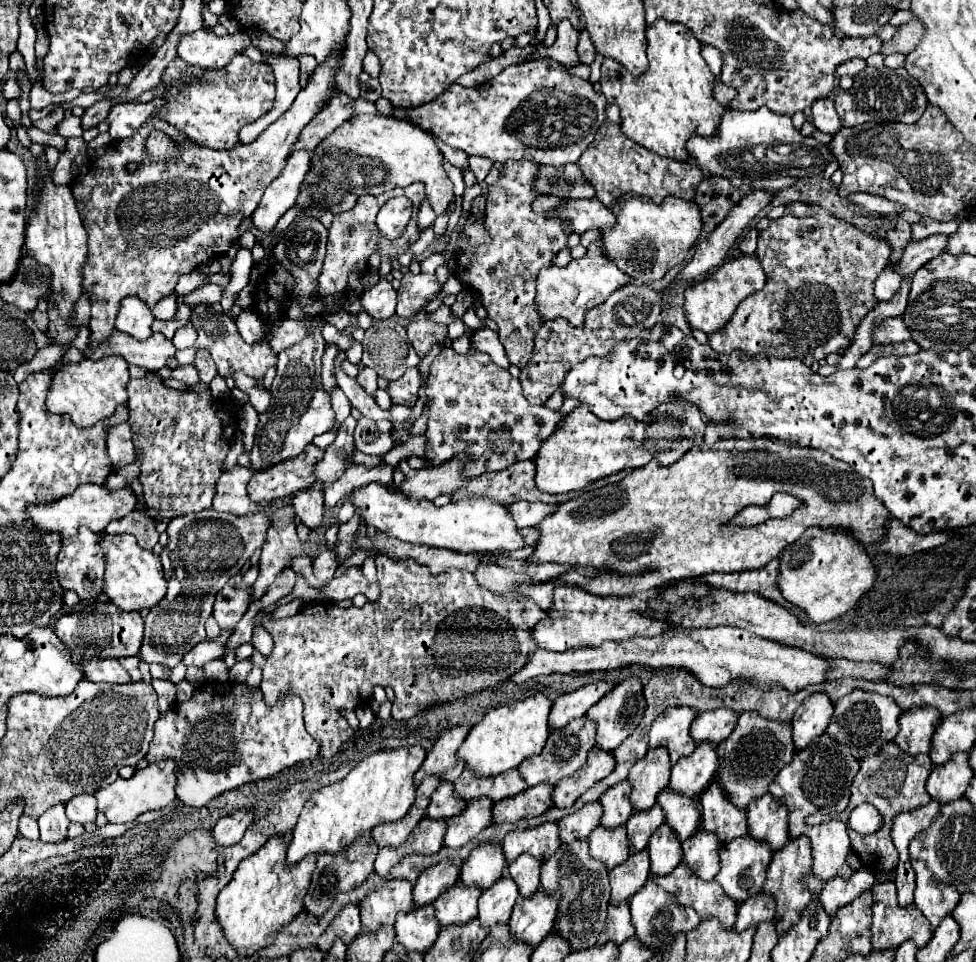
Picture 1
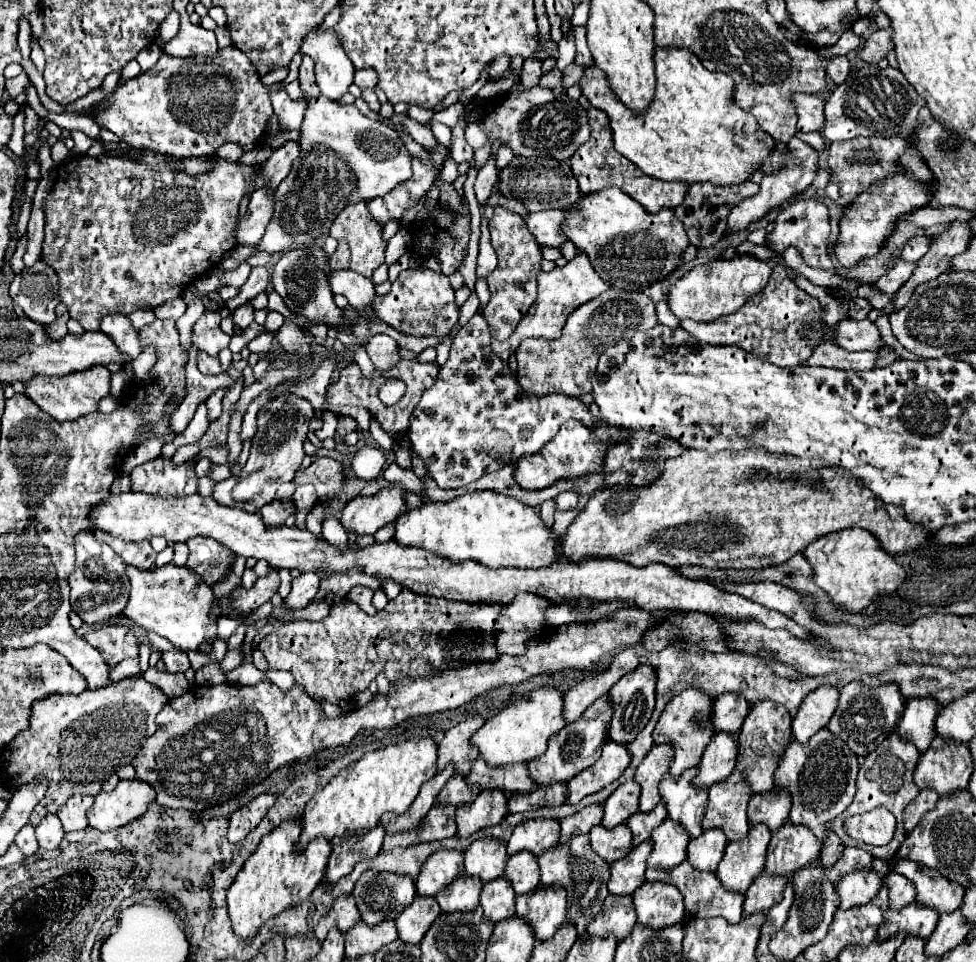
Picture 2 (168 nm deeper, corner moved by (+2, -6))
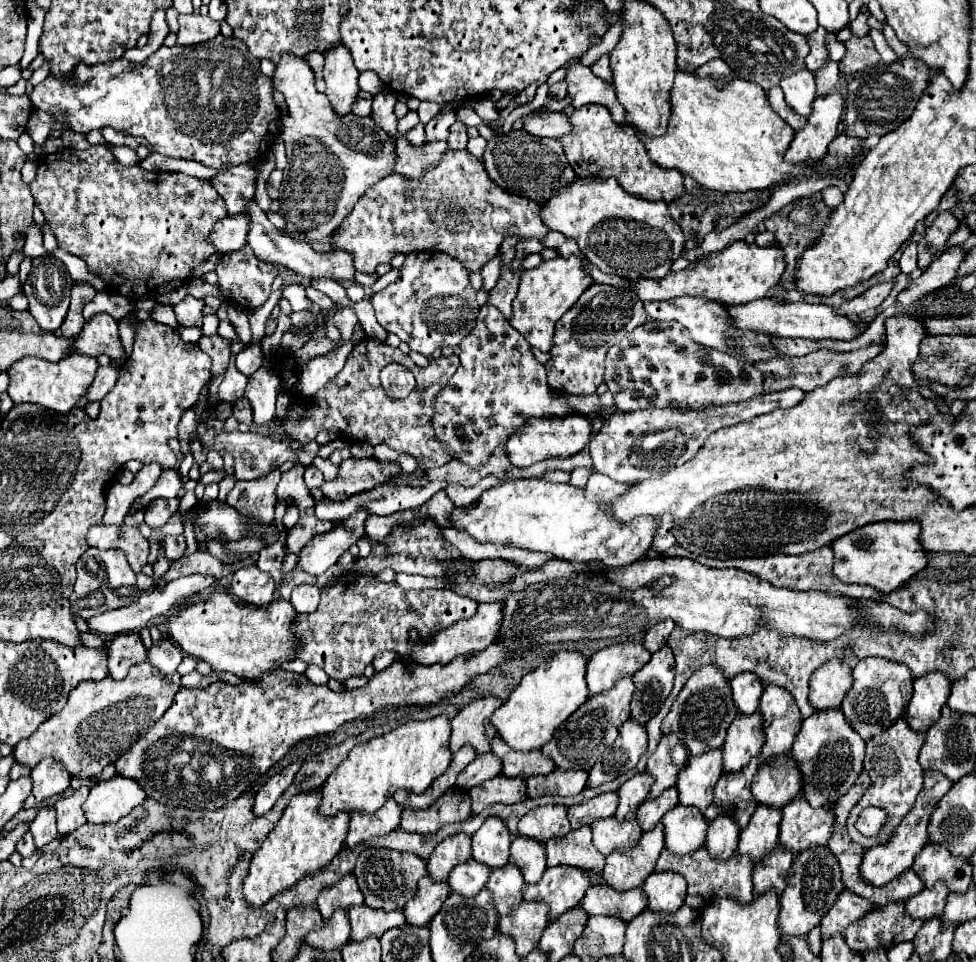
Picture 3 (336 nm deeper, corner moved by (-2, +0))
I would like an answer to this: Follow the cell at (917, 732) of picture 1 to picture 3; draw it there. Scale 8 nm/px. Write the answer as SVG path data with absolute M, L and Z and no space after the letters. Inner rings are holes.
M928 673L914 681L914 693L906 707L906 721L912 731L926 733L938 721L942 707L950 695L950 681L942 673Z

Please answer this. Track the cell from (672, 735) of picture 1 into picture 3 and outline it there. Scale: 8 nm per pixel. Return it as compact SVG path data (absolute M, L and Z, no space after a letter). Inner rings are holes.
M704 665L694 673L680 695L676 697L670 713L662 721L662 733L674 733L686 745L690 755L702 755L710 749L718 749L726 737L726 729L734 721L738 711L732 705L730 683L722 677L722 671L714 665Z

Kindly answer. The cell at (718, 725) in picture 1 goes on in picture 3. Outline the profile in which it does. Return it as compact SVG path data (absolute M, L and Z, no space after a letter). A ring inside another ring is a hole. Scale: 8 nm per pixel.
M740 673L738 677L730 679L732 687L732 701L742 715L752 715L758 709L758 699L764 691L764 685L754 677L754 673Z

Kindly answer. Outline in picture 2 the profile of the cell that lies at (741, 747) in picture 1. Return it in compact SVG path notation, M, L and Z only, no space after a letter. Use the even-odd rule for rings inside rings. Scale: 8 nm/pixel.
M768 699L762 703L752 705L740 733L740 753L736 761L736 769L742 771L750 783L752 793L766 793L774 787L774 771L782 759L784 749L792 741L792 717L786 707L778 703L770 703Z

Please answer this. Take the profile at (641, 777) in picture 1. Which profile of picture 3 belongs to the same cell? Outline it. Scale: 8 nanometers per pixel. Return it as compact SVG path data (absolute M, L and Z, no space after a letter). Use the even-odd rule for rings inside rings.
M664 735L660 739L658 749L646 763L646 773L650 773L654 777L654 785L650 789L652 799L656 799L662 791L676 785L676 773L686 765L686 757L688 755L684 753L684 745L682 745L682 741L678 741L678 737ZM676 745L678 745L678 765L672 763L672 755L670 755Z

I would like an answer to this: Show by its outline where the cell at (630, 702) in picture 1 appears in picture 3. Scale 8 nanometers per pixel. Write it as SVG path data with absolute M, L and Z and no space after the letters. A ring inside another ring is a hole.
M664 645L638 673L634 673L632 681L636 685L636 691L630 701L632 721L644 725L658 713L658 709L664 705L666 697L672 691L674 667L676 667L674 655L670 647Z

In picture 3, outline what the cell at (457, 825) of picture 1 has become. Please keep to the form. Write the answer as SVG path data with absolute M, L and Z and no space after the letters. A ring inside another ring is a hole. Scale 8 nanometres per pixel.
M496 777L488 783L482 783L474 789L468 791L470 799L472 799L472 815L478 815L482 809L494 805L494 803L504 803L504 805L512 805L518 801L526 799L526 781L520 777Z

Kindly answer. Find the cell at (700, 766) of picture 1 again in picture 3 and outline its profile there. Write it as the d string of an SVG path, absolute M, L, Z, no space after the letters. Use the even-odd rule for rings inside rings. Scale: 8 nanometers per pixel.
M754 713L750 717L736 717L728 727L726 741L722 749L722 771L724 773L738 773L742 767L748 765L752 757L760 753L764 741L762 733L762 717Z

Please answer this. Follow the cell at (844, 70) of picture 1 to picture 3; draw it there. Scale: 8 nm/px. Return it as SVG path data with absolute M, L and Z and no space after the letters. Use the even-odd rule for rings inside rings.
M828 35L828 37L826 37L826 47L828 47L830 59L832 59L834 63L840 63L840 61L844 59L846 49L844 49L844 45L842 45L834 35Z

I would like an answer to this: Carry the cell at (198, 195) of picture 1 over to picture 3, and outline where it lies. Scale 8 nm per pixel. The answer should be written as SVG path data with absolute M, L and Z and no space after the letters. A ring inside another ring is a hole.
M90 145L86 151L78 151L78 149L62 149L58 153L52 153L52 155L46 155L38 161L38 175L36 175L36 181L30 185L32 187L32 195L36 199L36 203L40 205L44 217L48 219L54 235L56 235L56 241L58 241L58 247L84 259L86 265L88 265L88 271L96 277L100 277L112 291L128 297L130 301L138 301L142 297L156 297L158 295L158 289L172 283L172 281L184 281L184 279L190 279L192 277L192 271L194 267L202 265L210 255L216 253L216 249L210 245L208 241L208 235L212 233L214 229L214 223L220 221L222 217L228 215L228 209L226 209L226 201L220 197L220 193L216 191L216 187L212 185L212 181L208 179L198 179L198 177L188 177L184 173L178 173L178 171L146 171L142 169L140 165L134 165L134 167L124 167L108 147L104 145Z

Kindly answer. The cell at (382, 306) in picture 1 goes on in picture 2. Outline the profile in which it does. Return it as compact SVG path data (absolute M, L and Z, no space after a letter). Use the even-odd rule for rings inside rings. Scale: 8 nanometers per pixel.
M328 269L328 283L332 293L340 293L348 299L350 307L362 315L370 317L372 315L372 301L376 297L374 293L374 283L352 269Z

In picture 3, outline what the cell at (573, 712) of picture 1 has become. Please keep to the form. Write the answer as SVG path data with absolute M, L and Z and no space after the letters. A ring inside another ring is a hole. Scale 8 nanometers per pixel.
M618 643L596 651L586 665L588 697L612 689L616 679L634 675L650 661L650 653L642 643Z

